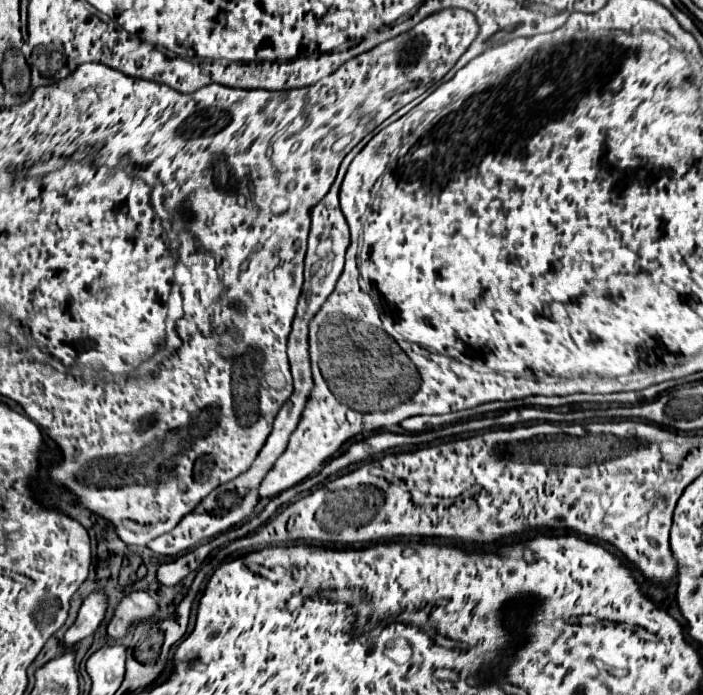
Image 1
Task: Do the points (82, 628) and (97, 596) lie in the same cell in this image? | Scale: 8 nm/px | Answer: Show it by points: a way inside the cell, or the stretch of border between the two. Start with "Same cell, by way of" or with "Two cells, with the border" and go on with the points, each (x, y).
Same cell, by way of (89, 613)

